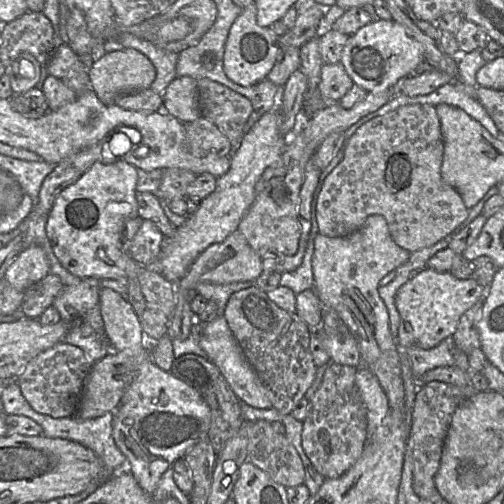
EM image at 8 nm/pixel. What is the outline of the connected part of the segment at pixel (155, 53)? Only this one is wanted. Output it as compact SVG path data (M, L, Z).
M129 32L117 34L115 40L124 48L133 48L139 51L151 61L155 68L155 79L150 89L162 96L170 82L177 77L176 63L178 54Z

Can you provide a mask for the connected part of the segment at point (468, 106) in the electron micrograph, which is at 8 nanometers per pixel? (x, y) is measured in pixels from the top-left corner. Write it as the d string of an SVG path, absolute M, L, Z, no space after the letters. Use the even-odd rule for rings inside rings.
M452 80L451 82L438 87L430 94L413 97L407 95L394 95L378 110L362 117L358 122L345 130L343 132L345 143L347 139L355 132L355 130L362 124L377 116L382 116L392 110L395 110L400 106L410 104L430 104L436 106L441 103L452 105L464 110L469 116L486 128L493 137L498 137L498 133L500 133L500 131L476 98L476 87L463 84L458 80Z

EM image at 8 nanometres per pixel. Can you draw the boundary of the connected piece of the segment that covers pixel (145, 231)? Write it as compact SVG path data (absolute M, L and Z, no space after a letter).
M144 220L134 239L129 242L127 253L138 264L149 267L160 256L164 236L152 221Z

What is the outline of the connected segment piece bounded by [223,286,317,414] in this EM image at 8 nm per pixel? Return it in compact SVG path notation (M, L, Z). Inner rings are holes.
M256 286L232 294L223 316L245 358L268 392L272 408L281 414L291 414L316 376L317 367L310 352L312 330L296 312L278 307L267 293Z

